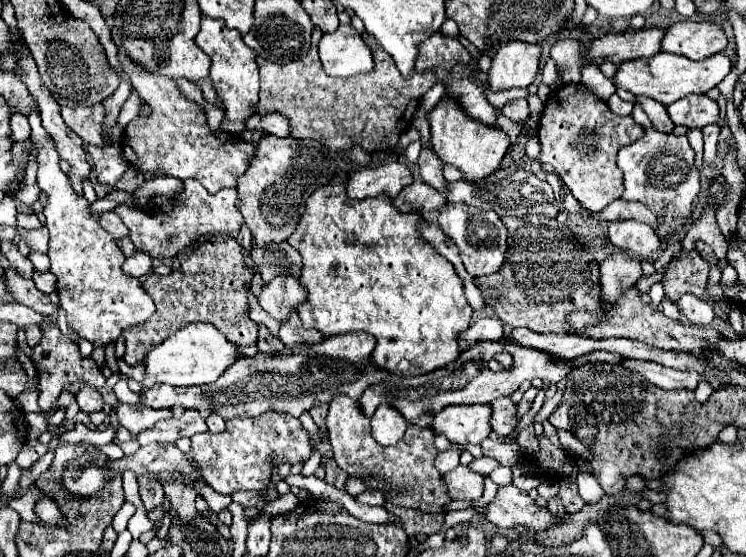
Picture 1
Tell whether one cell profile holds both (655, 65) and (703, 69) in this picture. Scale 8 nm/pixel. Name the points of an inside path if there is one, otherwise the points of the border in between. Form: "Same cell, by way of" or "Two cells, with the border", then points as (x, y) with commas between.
Same cell, by way of (693, 73)

